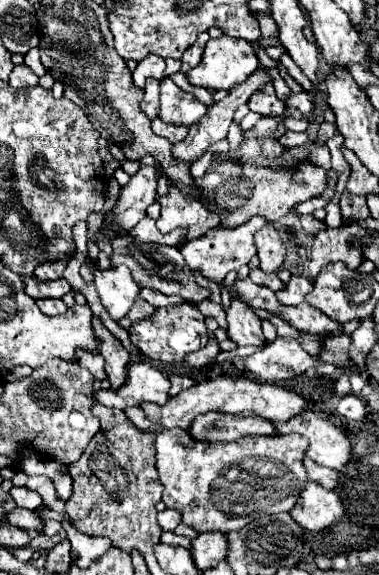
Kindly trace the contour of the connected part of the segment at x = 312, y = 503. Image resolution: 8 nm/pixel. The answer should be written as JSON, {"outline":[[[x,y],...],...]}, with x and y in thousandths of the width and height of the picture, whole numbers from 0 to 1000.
{"outline":[[[810,837],[784,878],[763,892],[799,920],[842,927],[889,910],[889,903],[905,896],[905,878],[884,854],[863,854],[847,843]]]}

